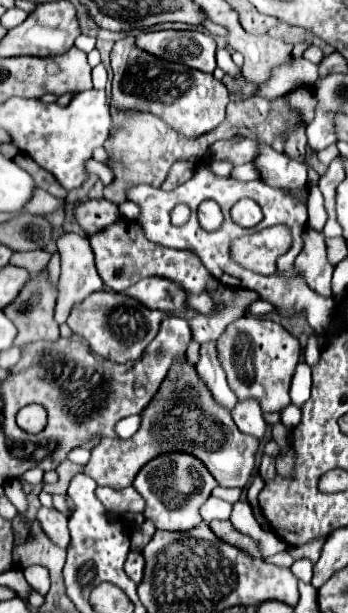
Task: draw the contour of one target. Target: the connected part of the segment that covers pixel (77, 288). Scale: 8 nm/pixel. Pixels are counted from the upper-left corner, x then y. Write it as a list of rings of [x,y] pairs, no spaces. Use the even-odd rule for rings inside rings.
[[[65,233],[57,239],[57,247],[61,255],[61,273],[54,319],[58,324],[63,324],[73,303],[81,301],[85,295],[93,291],[103,289],[103,283],[93,263],[89,239],[77,233]]]

